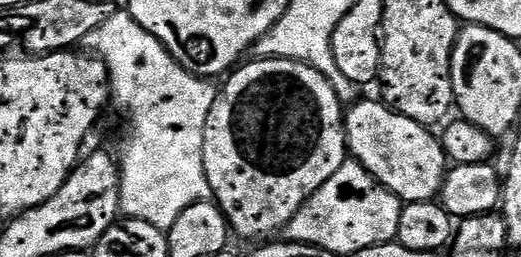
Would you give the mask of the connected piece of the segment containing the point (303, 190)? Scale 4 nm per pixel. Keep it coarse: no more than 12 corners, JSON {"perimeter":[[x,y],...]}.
{"perimeter":[[236,66],[205,177],[243,239],[282,232],[348,162],[336,84]]}

